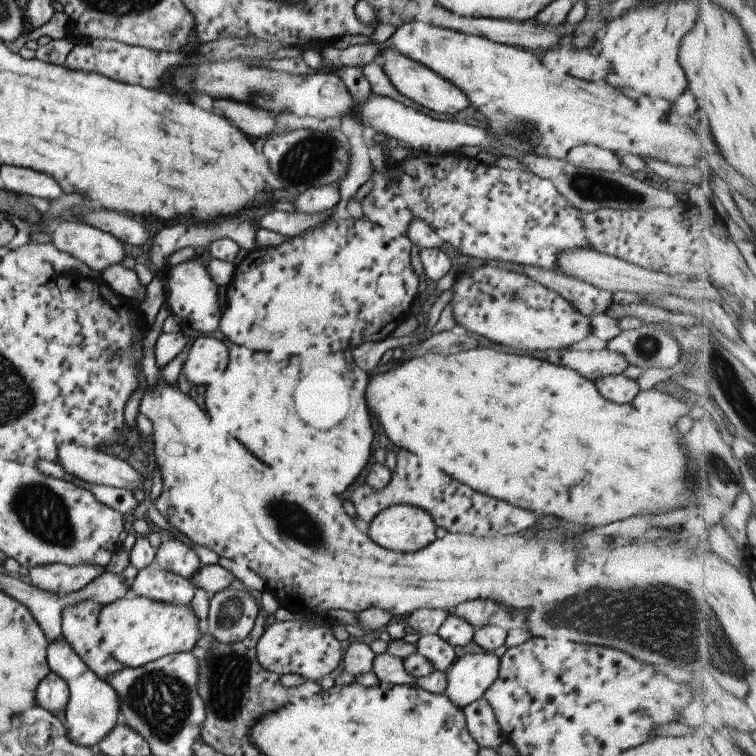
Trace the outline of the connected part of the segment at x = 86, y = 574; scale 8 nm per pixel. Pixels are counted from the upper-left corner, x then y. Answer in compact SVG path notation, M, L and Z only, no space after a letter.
M52 564L52 566L35 566L29 570L30 582L40 591L67 595L86 588L96 582L105 569L94 564Z

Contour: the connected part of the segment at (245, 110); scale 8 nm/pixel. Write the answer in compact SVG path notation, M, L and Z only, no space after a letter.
M216 100L218 108L224 110L224 116L238 124L238 128L250 138L264 138L276 130L276 120L272 114L254 108L252 104L238 104L232 100Z

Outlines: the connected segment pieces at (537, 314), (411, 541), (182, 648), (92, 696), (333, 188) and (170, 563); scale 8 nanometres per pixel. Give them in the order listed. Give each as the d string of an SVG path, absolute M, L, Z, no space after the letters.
M489 264L477 270L472 268L470 274L455 280L449 295L449 303L459 327L522 352L567 350L592 334L588 316L578 312L558 292L514 270Z
M410 504L390 506L365 527L368 536L388 550L398 550L398 552L416 552L424 546L428 546L430 542L436 540L436 524L434 518L430 516L430 512L426 512L424 508L418 508Z
M129 593L124 598L120 598L102 608L100 618L98 618L98 638L106 644L114 644L116 650L112 652L112 658L118 660L120 664L126 667L140 667L148 662L158 660L163 656L171 654L188 652L194 648L196 642L200 640L200 625L193 608L190 604L186 606L178 606L168 604L168 602L160 602L160 600L150 600L146 596L138 596Z
M58 638L54 642L50 641L47 654L51 672L63 678L70 689L70 698L68 698L68 704L64 708L66 712L63 722L63 725L66 726L66 732L68 732L68 738L74 744L95 748L100 740L121 722L120 700L118 700L116 690L107 682L98 680L96 674L90 668L86 668L86 664L80 660L80 656L76 656L76 652L70 650L66 639Z
M332 182L330 186L306 188L306 192L298 195L294 208L302 214L320 214L332 210L339 202L340 182Z
M178 538L161 542L155 561L162 570L174 572L186 579L192 578L203 566L192 547Z

